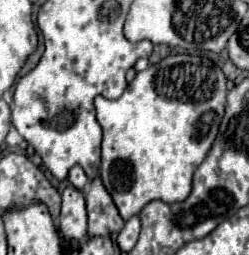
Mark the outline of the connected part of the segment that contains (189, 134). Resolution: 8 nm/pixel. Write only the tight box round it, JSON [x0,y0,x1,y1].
[95,53,227,221]

